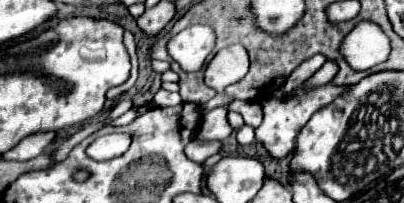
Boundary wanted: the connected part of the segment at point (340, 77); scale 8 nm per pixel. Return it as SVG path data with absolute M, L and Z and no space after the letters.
M338 62L338 66L340 66L340 72L336 74L336 82L340 82L340 84L356 84L356 82L360 82L364 76L366 76L366 72L354 72L350 66L348 66L348 62Z

